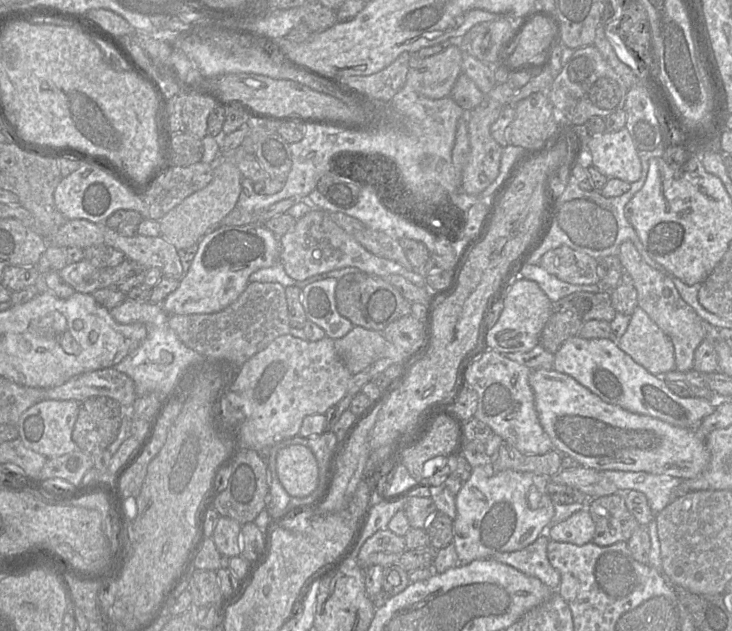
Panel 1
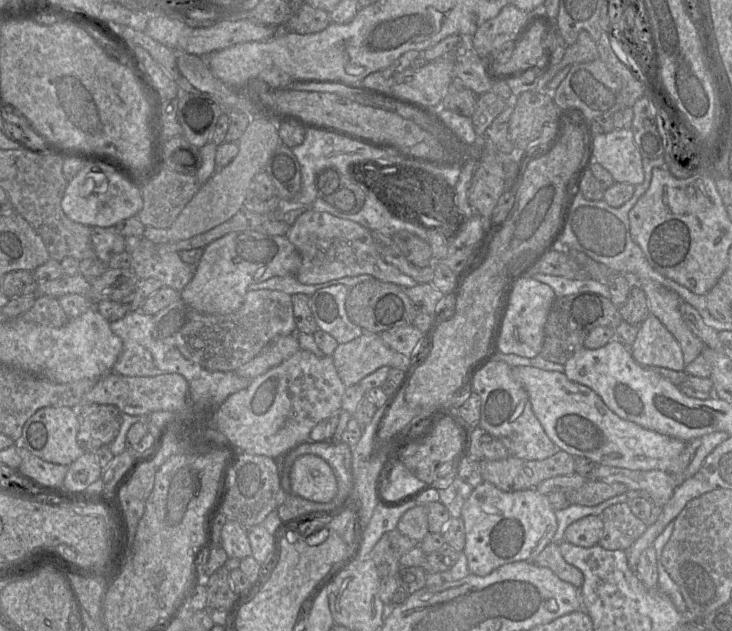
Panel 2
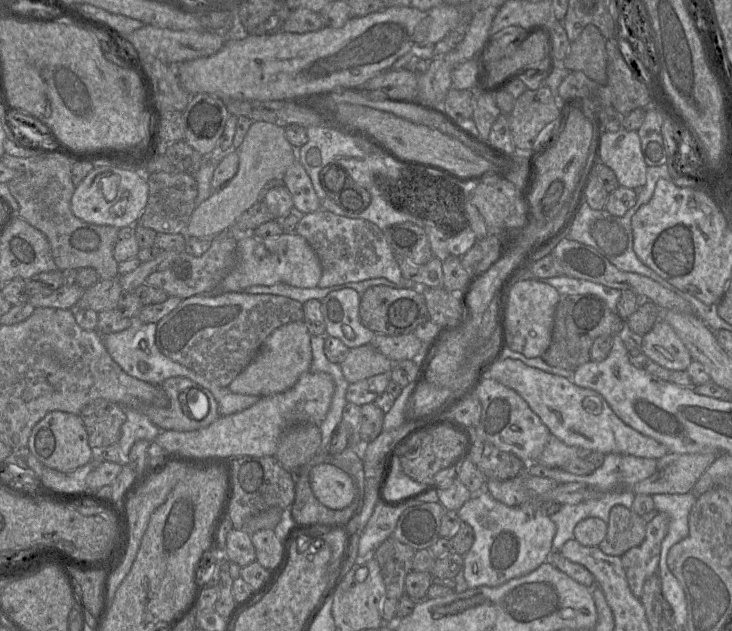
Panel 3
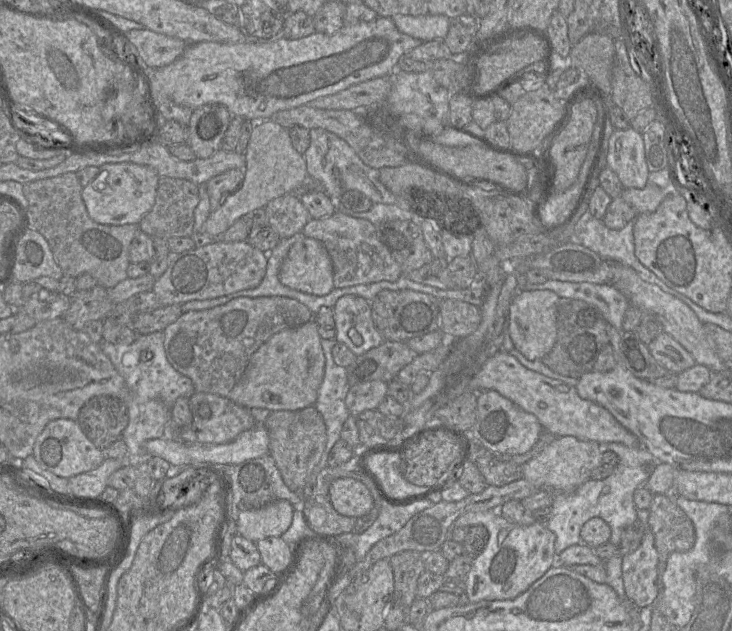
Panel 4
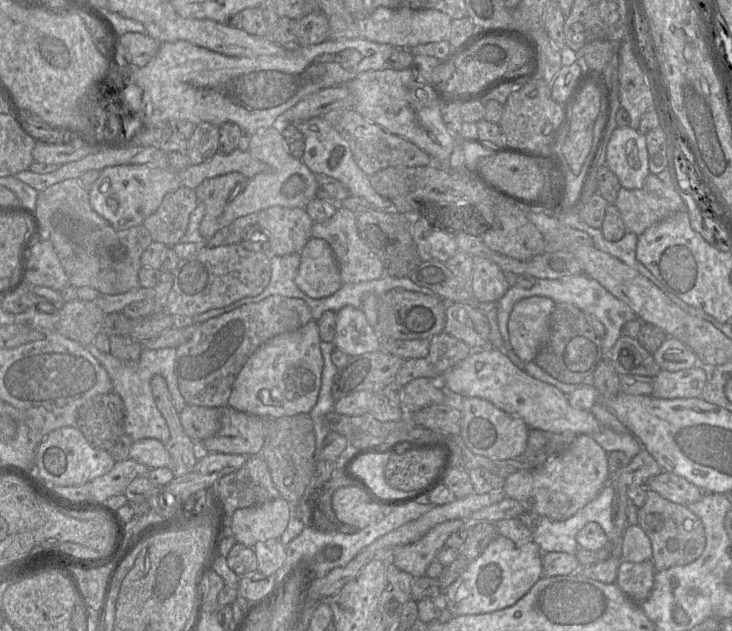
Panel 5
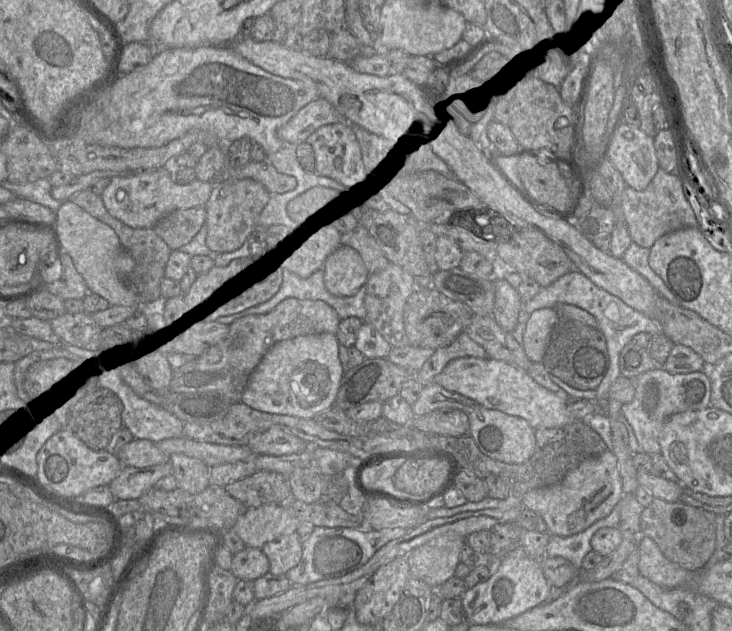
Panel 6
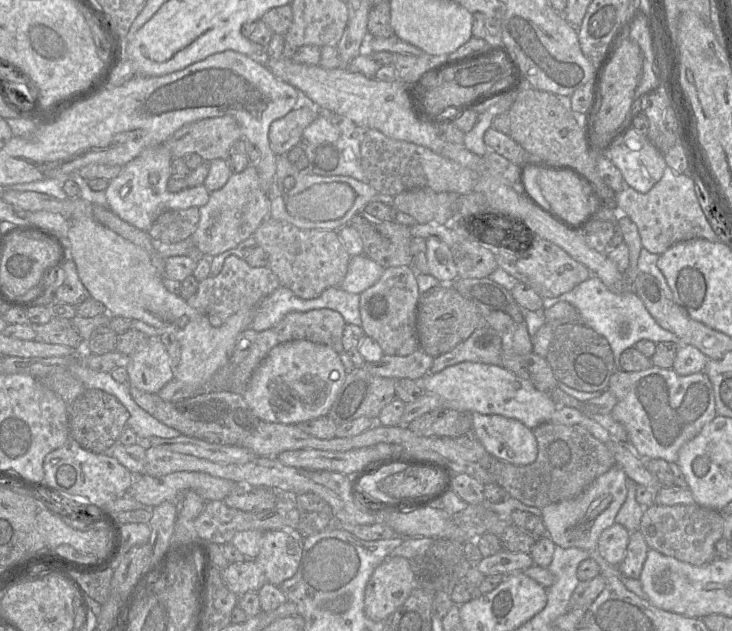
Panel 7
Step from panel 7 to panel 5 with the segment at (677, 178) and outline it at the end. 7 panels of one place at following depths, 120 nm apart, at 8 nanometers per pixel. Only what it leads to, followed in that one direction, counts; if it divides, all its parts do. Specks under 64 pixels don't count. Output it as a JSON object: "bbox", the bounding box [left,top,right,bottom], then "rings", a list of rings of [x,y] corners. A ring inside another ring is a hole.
{"bbox":[615,173,687,235],"rings":[[[650,173],[641,189],[621,188],[615,202],[627,233],[641,235],[652,225],[680,211],[687,211],[685,202],[674,187],[667,186],[656,174]]]}

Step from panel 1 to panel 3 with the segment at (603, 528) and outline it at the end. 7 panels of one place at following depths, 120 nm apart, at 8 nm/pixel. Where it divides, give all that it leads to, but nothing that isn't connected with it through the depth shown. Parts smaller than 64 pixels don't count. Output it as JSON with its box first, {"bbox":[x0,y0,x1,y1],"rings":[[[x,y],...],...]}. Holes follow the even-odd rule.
{"bbox":[598,506,647,557],"rings":[[[614,506],[609,513],[607,534],[598,548],[610,556],[621,557],[629,549],[642,543],[647,523],[633,510]]]}

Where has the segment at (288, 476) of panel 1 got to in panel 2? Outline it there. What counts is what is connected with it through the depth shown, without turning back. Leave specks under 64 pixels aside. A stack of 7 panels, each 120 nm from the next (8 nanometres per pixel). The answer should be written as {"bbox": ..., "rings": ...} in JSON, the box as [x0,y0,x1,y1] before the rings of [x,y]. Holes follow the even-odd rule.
{"bbox":[290,454,338,503],"rings":[[[305,454],[299,456],[290,471],[292,493],[317,503],[332,501],[338,492],[335,474],[323,459]]]}

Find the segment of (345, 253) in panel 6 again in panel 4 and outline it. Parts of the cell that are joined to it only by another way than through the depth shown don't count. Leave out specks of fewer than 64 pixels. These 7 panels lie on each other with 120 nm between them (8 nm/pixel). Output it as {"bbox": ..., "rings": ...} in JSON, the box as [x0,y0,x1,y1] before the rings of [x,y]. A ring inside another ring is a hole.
{"bbox":[280,236,333,296],"rings":[[[302,236],[290,248],[280,271],[280,282],[297,291],[324,296],[333,289],[333,266],[324,245]]]}

